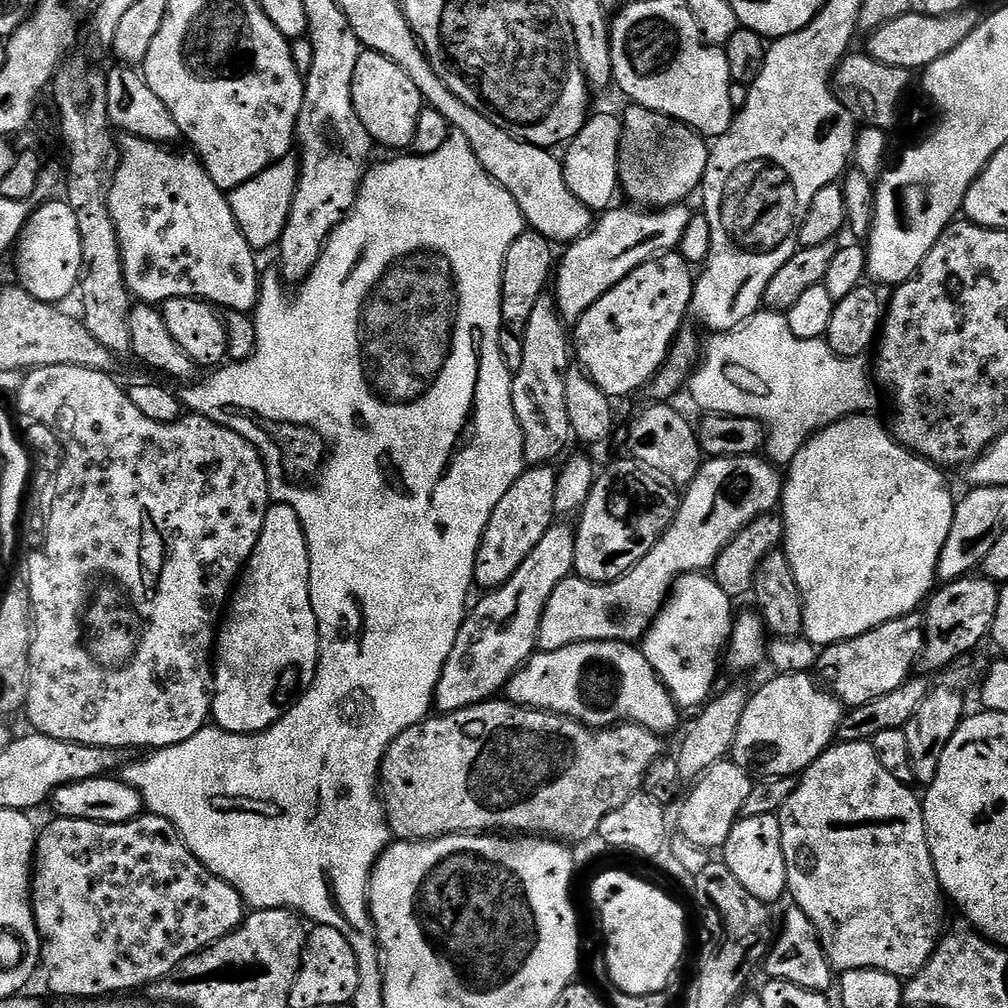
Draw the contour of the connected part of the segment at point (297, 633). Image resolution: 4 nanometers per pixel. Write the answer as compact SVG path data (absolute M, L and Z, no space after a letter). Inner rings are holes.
M269 503L260 541L235 585L214 648L211 719L227 732L266 730L315 680L320 635L310 602L308 543L290 506Z

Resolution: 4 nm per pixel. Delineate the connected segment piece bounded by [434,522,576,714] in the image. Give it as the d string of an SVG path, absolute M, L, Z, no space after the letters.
M556 522L550 530L546 530L546 538L530 550L530 558L514 570L514 578L501 588L491 589L480 601L471 605L460 627L458 642L454 642L454 650L450 650L450 658L446 658L446 666L442 670L442 678L438 678L438 686L434 697L434 708L437 713L457 712L475 704L483 704L497 694L503 693L513 676L519 672L526 661L537 651L538 626L542 622L542 610L546 610L546 602L550 602L550 594L554 594L554 586L562 582L574 572L574 546L576 533L568 522Z

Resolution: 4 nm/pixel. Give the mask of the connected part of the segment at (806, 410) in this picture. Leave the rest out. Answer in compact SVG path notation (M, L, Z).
M761 310L739 328L707 338L708 345L703 345L702 359L686 385L687 391L692 391L693 402L704 414L750 418L764 425L766 456L777 466L791 464L807 440L826 426L845 420L848 416L871 413L876 404L876 396L872 393L874 380L869 365L867 368L863 359L851 360L834 354L827 339L794 338L788 317L783 312Z

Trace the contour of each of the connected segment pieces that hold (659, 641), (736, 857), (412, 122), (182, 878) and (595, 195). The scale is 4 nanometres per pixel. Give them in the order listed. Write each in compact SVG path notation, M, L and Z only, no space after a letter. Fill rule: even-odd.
M688 572L685 576L676 579L672 590L668 594L668 601L664 608L656 616L656 621L650 626L642 641L642 651L646 662L650 662L660 680L666 686L666 690L672 696L677 708L687 710L699 710L712 699L716 684L716 671L722 668L722 657L728 647L728 639L732 637L732 625L734 623L734 611L732 612L733 597L718 586L718 582L711 575L698 572Z
M758 814L758 818L741 815L730 838L726 838L722 849L722 862L763 904L775 905L775 900L785 899L788 890L786 854L782 854L782 826L779 815Z
M361 51L358 66L354 66L354 110L362 118L362 126L371 134L373 141L384 148L411 149L414 142L414 130L418 130L418 114L426 106L424 95L410 82L406 70L390 58L377 52Z
M141 814L136 820L131 820L125 824L103 824L102 822L86 822L85 820L62 820L52 818L45 828L39 829L36 837L36 850L34 853L34 871L32 874L32 913L36 919L36 929L40 935L40 963L42 965L42 976L44 972L44 980L48 983L48 988L56 996L108 996L111 992L128 992L131 988L147 989L149 984L156 984L160 980L164 980L167 976L172 975L184 961L189 960L191 956L198 955L204 948L209 948L214 942L218 942L222 938L226 938L244 923L246 915L246 905L243 898L238 894L238 890L234 890L234 886L230 886L222 878L215 876L206 865L193 854L188 848L187 842L180 837L180 831L172 825L166 818L161 816L153 816L151 814Z
M600 112L597 114L589 115L589 118L586 123L582 126L582 130L578 130L578 134L572 140L569 140L566 147L563 149L564 156L562 155L562 163L564 166L564 181L566 186L570 186L570 190L574 194L574 198L578 198L578 202L585 204L587 208L593 210L608 210L613 207L616 192L618 196L618 189L620 188L620 136L624 133L624 126L619 115L611 116L608 112Z

